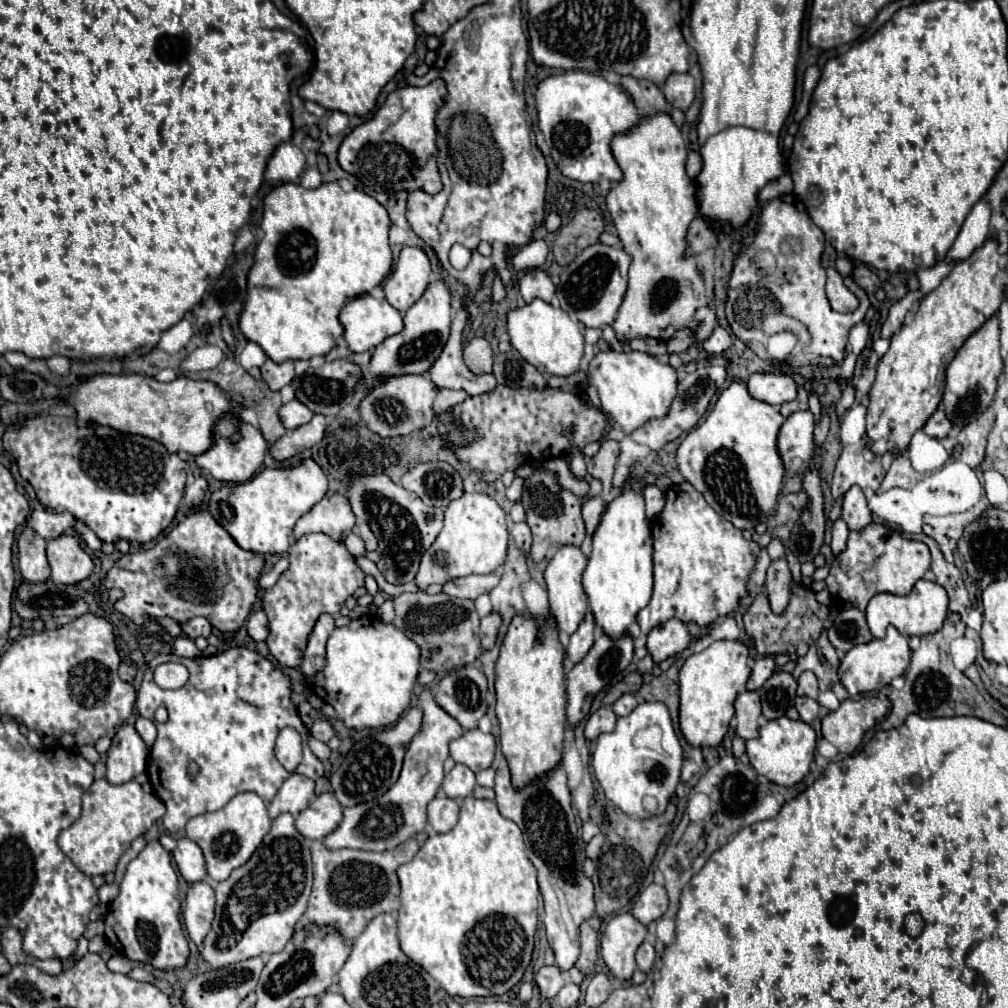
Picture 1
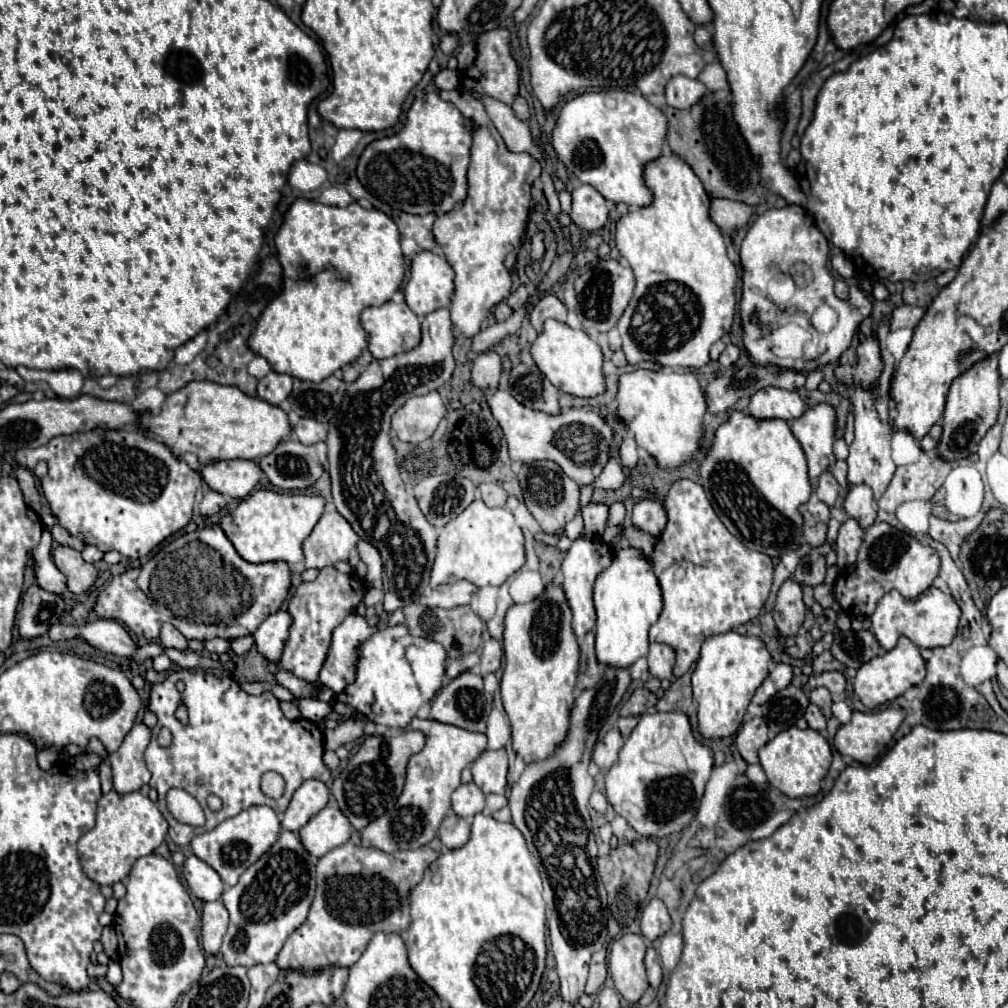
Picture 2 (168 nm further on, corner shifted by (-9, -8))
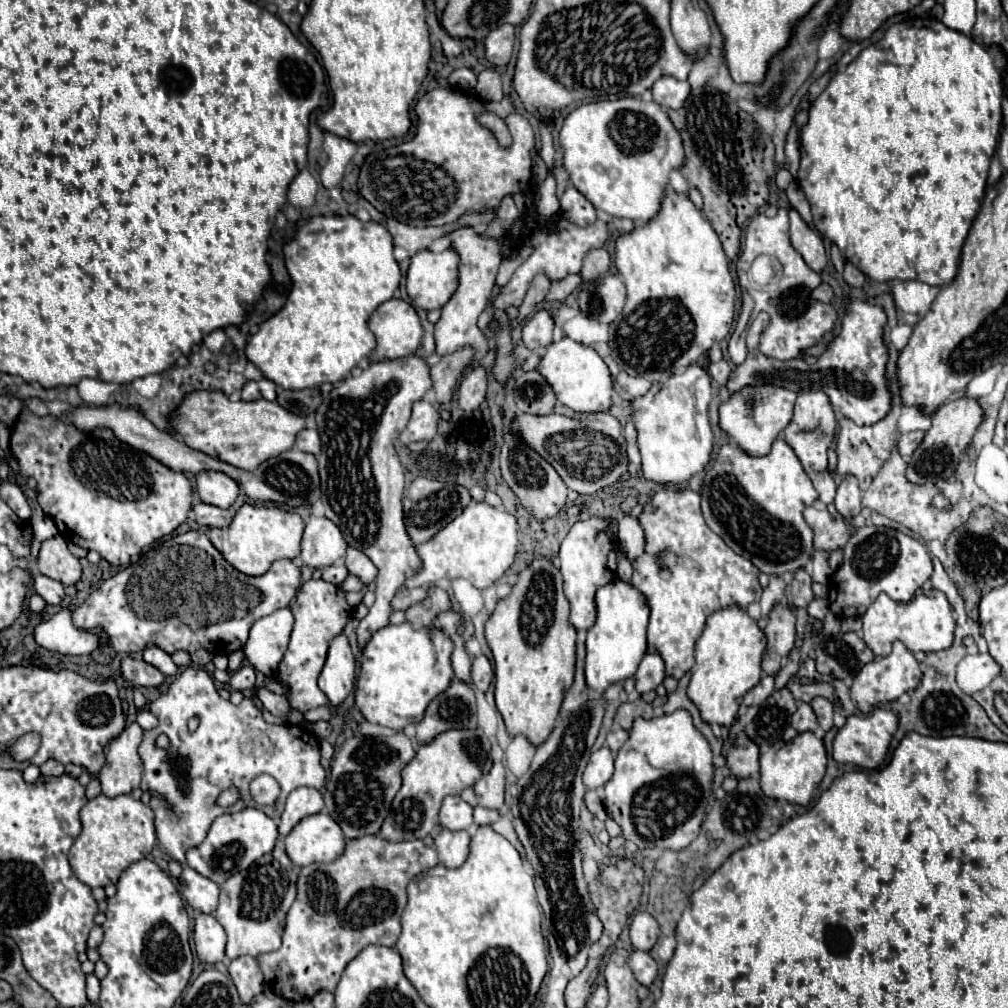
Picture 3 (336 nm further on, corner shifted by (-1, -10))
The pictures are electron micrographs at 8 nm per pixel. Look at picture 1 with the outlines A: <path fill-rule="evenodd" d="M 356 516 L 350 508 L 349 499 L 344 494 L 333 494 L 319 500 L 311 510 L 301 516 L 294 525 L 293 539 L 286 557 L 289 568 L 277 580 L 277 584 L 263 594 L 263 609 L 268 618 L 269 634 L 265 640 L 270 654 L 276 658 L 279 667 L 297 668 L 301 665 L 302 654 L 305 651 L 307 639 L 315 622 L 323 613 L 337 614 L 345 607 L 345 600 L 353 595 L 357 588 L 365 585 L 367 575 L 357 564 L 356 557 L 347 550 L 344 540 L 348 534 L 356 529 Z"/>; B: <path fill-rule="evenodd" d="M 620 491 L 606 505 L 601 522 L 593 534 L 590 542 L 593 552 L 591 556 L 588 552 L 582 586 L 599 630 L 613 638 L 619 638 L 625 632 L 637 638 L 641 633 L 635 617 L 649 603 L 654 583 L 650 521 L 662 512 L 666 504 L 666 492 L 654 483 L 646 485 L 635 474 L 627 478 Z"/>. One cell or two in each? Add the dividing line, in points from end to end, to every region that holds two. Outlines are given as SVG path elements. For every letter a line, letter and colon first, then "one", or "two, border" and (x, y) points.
A: two, border (293, 538), (312, 531), (322, 531), (333, 539), (343, 541)
B: two, border (646, 485), (641, 494), (645, 504), (644, 513), (650, 520)

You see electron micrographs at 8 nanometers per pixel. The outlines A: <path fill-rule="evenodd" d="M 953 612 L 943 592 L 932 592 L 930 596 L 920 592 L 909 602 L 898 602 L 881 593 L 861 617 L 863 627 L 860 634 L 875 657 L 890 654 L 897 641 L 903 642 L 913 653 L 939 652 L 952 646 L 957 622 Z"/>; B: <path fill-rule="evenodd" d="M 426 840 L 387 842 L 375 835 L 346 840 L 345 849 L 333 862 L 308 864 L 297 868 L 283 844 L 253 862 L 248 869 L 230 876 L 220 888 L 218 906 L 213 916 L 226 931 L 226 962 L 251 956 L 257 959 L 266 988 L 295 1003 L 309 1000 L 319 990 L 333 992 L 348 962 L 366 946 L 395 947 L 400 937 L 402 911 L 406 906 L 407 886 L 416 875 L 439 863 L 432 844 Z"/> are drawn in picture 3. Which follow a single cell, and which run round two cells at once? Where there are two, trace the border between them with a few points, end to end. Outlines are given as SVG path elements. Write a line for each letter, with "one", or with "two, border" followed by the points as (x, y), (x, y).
A: one
B: two, border (298, 868), (296, 895), (287, 910), (280, 945), (273, 951), (261, 953), (257, 958)

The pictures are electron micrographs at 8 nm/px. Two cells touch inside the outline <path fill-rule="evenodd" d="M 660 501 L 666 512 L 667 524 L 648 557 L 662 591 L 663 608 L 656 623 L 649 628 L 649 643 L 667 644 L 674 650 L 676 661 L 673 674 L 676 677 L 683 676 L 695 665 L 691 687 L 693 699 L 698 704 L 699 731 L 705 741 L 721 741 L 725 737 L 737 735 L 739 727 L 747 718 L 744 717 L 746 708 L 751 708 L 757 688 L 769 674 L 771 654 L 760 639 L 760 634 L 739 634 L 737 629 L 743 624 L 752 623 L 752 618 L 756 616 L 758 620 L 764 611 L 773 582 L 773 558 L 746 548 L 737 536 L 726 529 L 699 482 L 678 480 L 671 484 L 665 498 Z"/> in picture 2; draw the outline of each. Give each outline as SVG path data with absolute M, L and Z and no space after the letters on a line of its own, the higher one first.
M678 480L671 484L665 498L660 501L666 512L667 524L648 557L662 591L663 608L656 623L649 628L649 643L667 644L674 650L676 661L673 674L679 677L686 674L698 661L706 638L730 630L737 631L739 626L752 623L752 618L760 618L771 592L775 567L773 558L746 548L737 536L726 529L699 482Z
M730 630L706 638L692 673L693 699L697 702L699 731L705 741L720 740L737 735L746 720L746 708L752 706L757 688L768 677L771 654L766 649L760 634L739 634Z

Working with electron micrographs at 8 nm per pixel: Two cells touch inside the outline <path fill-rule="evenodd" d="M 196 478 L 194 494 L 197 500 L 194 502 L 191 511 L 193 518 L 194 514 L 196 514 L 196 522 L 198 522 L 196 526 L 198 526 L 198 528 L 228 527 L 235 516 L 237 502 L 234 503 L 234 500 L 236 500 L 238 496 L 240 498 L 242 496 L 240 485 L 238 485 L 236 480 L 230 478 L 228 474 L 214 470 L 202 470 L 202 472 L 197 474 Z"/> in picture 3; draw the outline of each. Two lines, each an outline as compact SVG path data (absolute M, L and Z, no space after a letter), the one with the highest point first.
M202 470L196 478L194 494L197 500L206 504L229 508L236 506L237 502L234 503L234 500L242 496L238 482L224 472Z
M196 500L191 514L193 518L194 514L196 514L196 522L198 522L196 526L198 526L198 528L224 528L228 527L230 522L234 519L235 511L236 506L221 508Z

